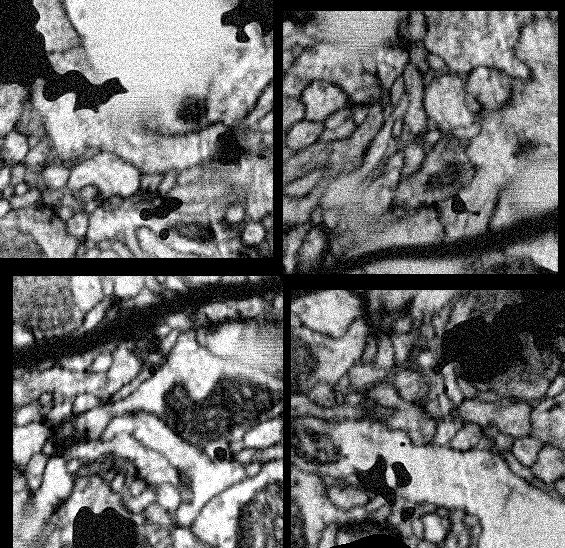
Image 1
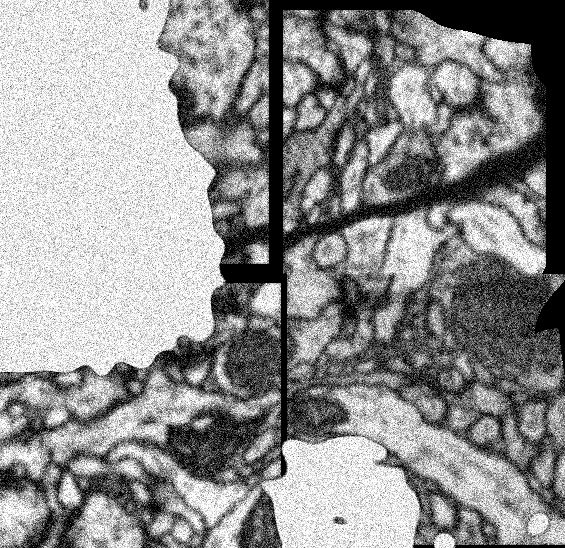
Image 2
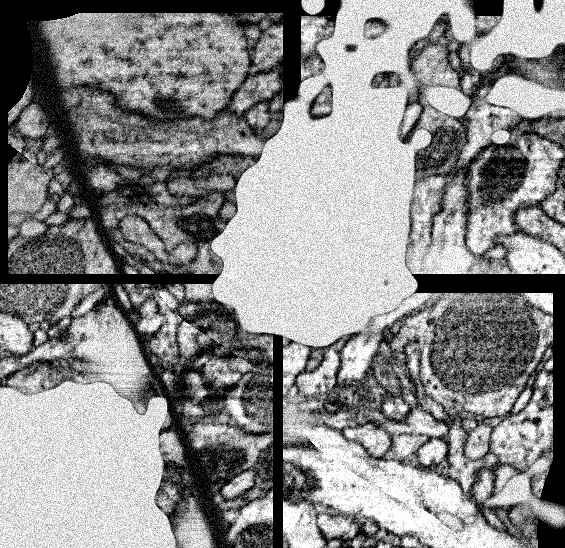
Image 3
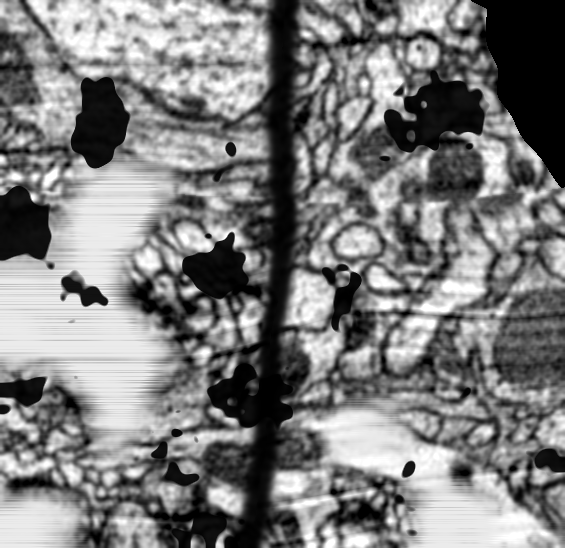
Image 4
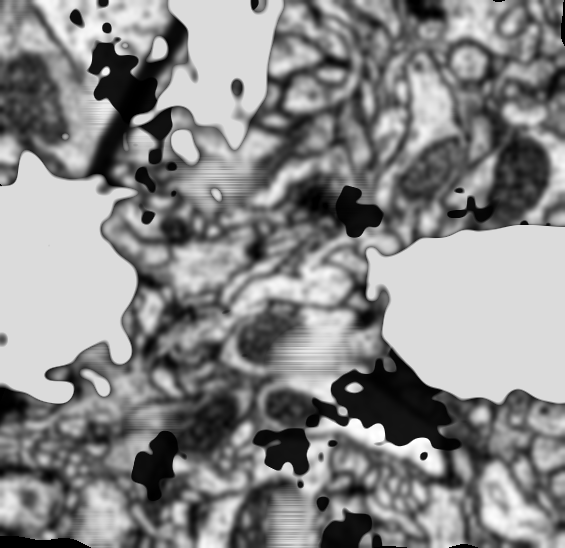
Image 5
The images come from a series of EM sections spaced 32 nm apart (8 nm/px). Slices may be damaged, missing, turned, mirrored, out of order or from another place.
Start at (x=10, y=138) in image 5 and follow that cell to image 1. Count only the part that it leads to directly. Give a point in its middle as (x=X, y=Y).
(x=16, y=144)

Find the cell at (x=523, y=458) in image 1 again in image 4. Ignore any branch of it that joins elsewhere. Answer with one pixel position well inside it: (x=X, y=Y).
(x=518, y=475)

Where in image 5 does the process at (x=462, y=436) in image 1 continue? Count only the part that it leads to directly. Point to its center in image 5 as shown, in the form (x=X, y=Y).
(x=483, y=414)

